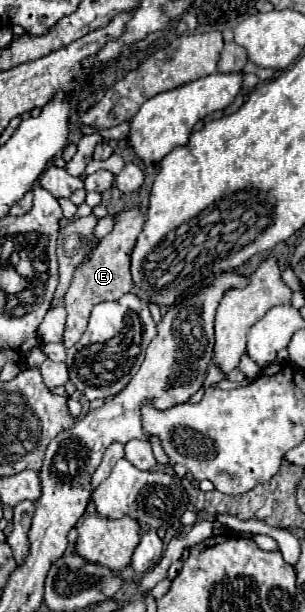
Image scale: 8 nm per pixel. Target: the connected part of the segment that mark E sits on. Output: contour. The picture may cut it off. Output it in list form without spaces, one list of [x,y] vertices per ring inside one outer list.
[[[139,207],[121,211],[113,231],[101,241],[101,245],[95,247],[91,259],[77,267],[77,271],[73,275],[73,283],[65,295],[65,309],[67,309],[67,325],[65,325],[65,337],[63,337],[65,347],[75,345],[79,341],[79,337],[85,333],[89,313],[97,303],[117,301],[121,295],[125,295],[133,289],[129,263],[131,263],[131,251],[143,229],[143,223],[145,223],[145,215],[141,213]]]

